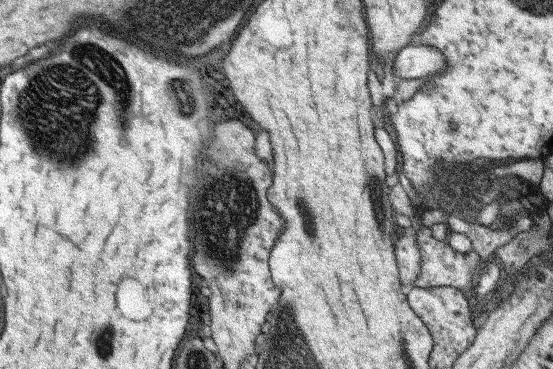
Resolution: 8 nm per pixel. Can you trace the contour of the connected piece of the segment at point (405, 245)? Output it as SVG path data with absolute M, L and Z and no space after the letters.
M411 227L404 228L403 235L395 240L395 256L398 260L399 281L404 288L413 285L415 276L419 274L419 249L415 241L417 231Z

